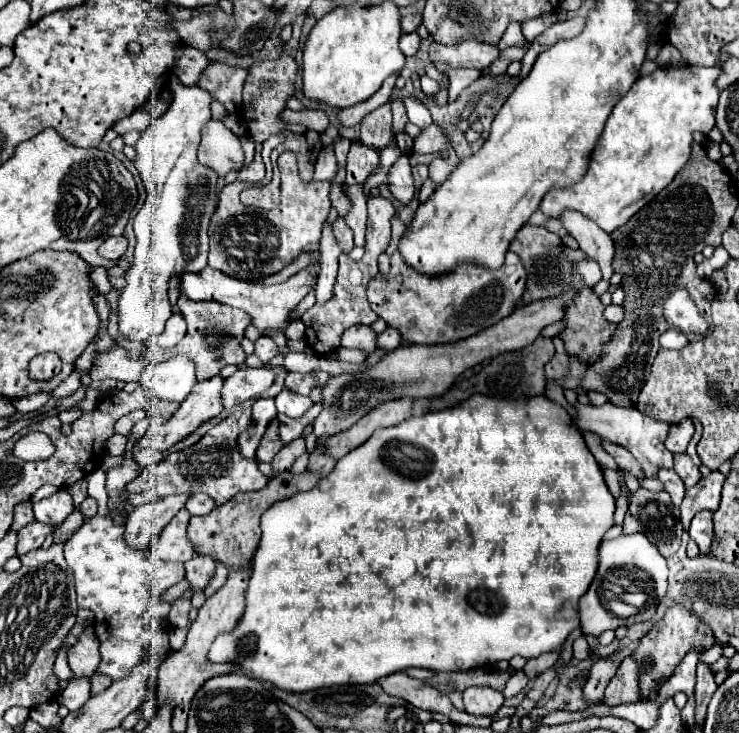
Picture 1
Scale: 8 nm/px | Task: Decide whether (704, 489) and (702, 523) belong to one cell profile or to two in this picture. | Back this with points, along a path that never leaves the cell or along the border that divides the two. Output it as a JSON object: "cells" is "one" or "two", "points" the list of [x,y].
{"cells":"two","points":[[687,530],[689,529],[691,520],[694,518],[694,515],[698,513],[698,511],[709,509],[710,511],[714,512]]}

